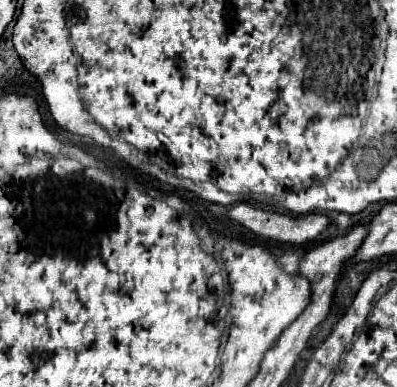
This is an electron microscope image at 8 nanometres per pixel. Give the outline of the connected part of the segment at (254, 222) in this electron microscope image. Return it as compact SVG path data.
M237 203L229 211L229 219L245 225L247 229L277 239L283 243L305 243L315 239L331 219L321 213L305 213L305 215L285 215L277 211L263 211L253 207L251 203Z

